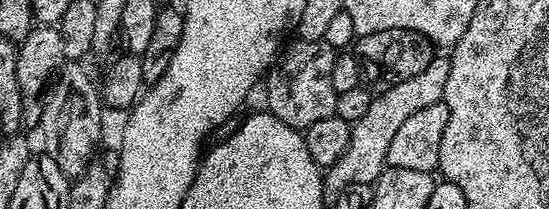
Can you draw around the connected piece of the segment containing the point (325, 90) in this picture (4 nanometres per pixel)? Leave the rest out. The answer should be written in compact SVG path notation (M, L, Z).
M295 38L293 42L287 42L281 48L264 76L265 106L271 115L288 126L305 129L315 121L324 121L324 117L333 115L336 109L338 95L332 89L332 65L336 51L321 39Z

